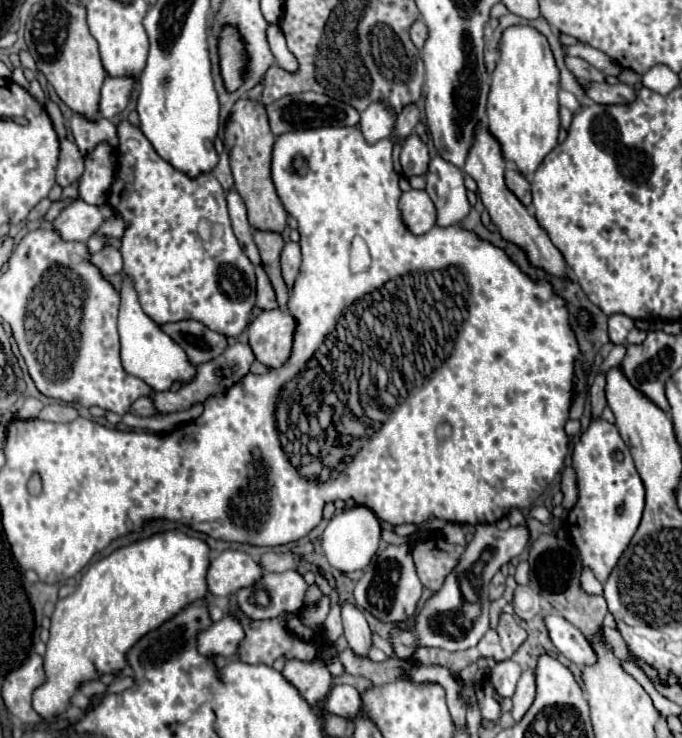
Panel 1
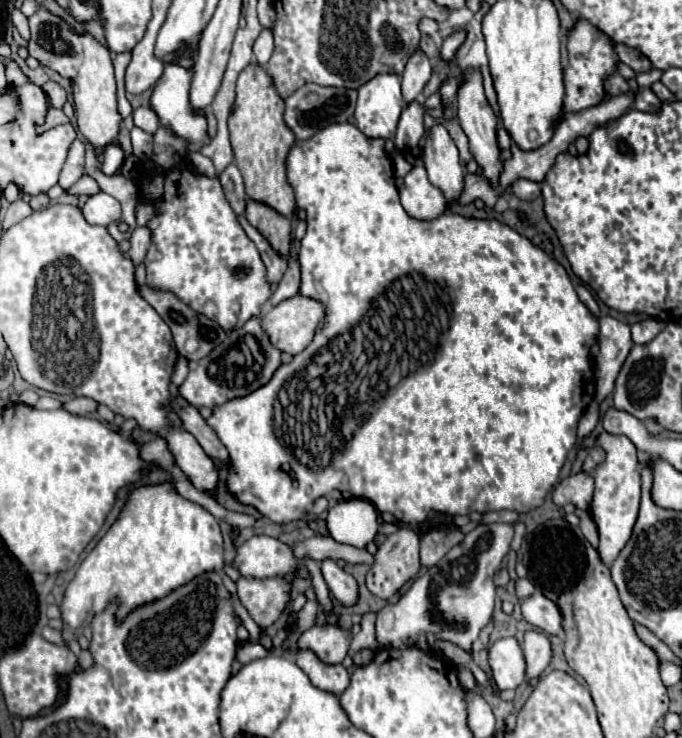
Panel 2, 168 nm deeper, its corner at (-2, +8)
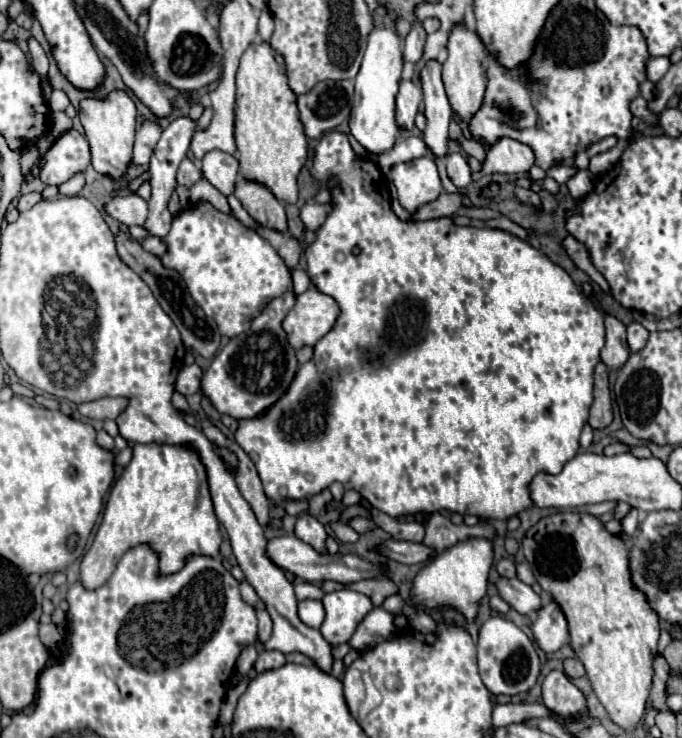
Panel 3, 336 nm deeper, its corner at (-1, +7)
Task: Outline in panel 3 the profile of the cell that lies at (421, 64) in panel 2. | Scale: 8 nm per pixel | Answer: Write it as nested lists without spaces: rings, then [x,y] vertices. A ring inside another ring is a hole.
[[[418,20],[412,22],[412,28],[408,32],[408,36],[404,38],[404,60],[410,62],[418,62],[422,58],[422,50],[424,50],[424,40],[426,40],[426,32],[422,28],[422,24]]]

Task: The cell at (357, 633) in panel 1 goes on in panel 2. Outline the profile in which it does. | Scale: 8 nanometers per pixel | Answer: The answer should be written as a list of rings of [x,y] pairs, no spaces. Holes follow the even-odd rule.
[[[323,561],[321,569],[333,597],[341,603],[341,607],[355,607],[359,601],[359,589],[353,575],[345,573],[335,561]]]

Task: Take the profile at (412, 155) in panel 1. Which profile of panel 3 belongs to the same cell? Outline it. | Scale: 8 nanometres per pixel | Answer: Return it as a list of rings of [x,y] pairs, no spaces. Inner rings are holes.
[[[400,80],[400,90],[396,94],[396,122],[400,128],[412,130],[414,116],[422,102],[422,92],[412,80]]]

